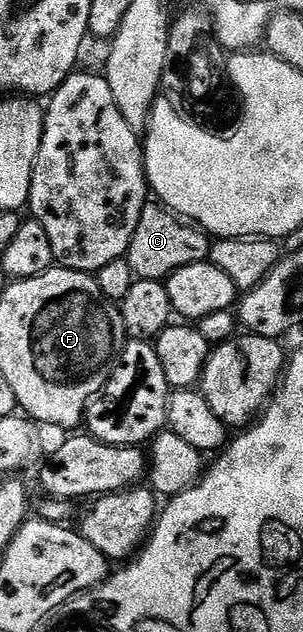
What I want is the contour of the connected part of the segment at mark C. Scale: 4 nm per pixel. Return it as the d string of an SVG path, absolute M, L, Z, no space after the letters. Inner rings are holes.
M149 202L141 211L139 226L135 226L127 259L136 279L164 282L172 272L183 266L208 261L210 243L210 237L196 224L178 218L160 203Z

